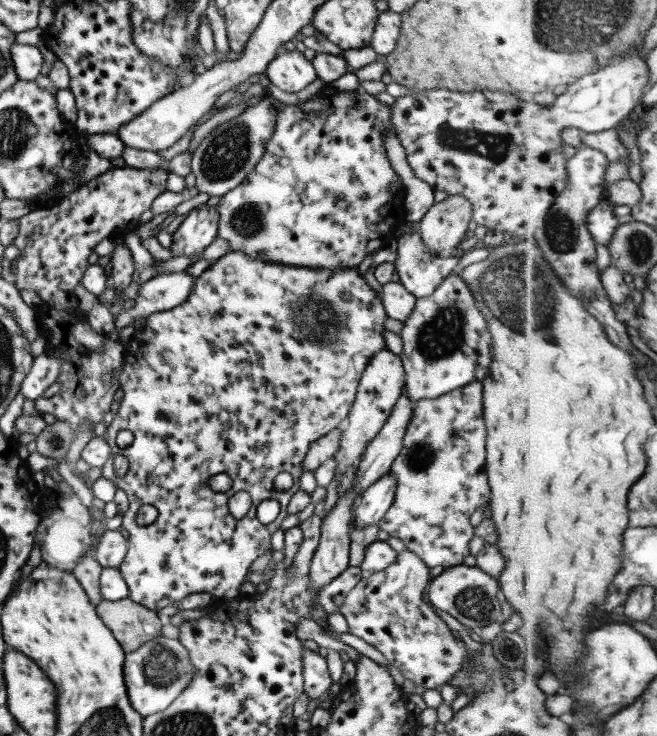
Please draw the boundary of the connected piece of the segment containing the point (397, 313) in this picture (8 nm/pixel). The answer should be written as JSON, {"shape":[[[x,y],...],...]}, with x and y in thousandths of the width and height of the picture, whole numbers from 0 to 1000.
{"shape":[[[601,383],[583,387],[577,405],[588,431],[610,439],[623,431],[633,410],[629,401],[618,397],[609,385]]]}

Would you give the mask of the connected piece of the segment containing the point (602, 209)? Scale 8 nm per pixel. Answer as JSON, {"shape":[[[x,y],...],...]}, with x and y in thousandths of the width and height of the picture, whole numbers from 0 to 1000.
{"shape":[[[924,270],[915,272],[896,291],[896,314],[912,332],[927,333],[944,307],[945,300],[938,292],[936,279]]]}

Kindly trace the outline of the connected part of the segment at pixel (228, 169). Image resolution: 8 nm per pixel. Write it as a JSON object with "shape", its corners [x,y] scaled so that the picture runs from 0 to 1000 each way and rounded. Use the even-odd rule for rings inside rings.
{"shape":[[[403,129],[390,141],[376,141],[370,152],[329,171],[301,196],[291,211],[289,234],[297,239],[295,251],[303,261],[339,266],[367,249],[373,236],[391,223],[419,173],[419,147],[412,147],[412,135]]]}

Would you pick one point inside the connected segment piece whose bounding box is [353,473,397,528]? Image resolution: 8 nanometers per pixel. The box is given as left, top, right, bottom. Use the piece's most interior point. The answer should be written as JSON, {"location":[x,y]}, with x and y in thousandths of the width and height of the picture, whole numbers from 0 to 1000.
{"location":[571,679]}

